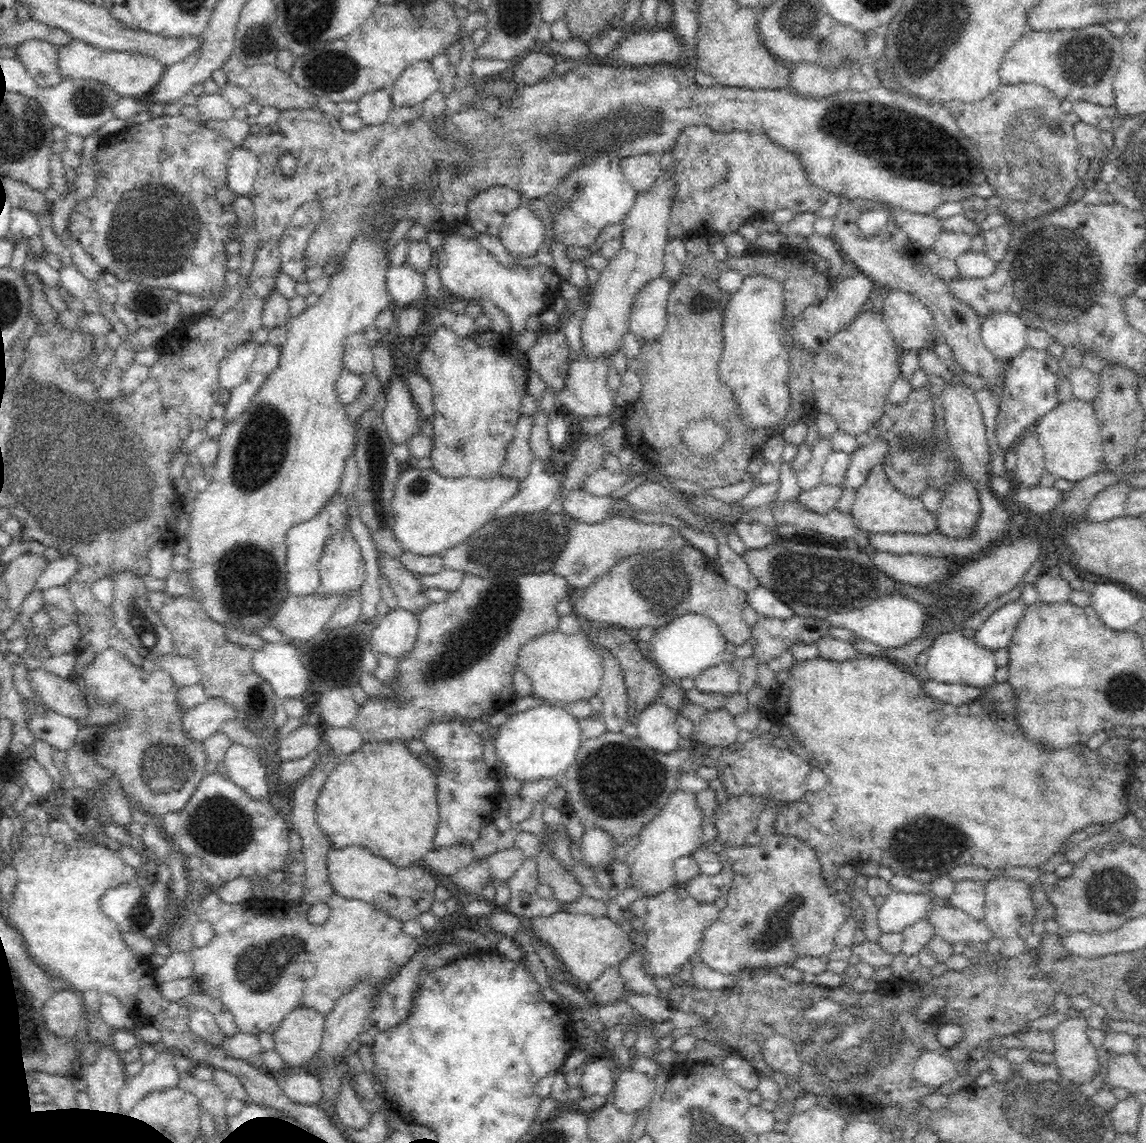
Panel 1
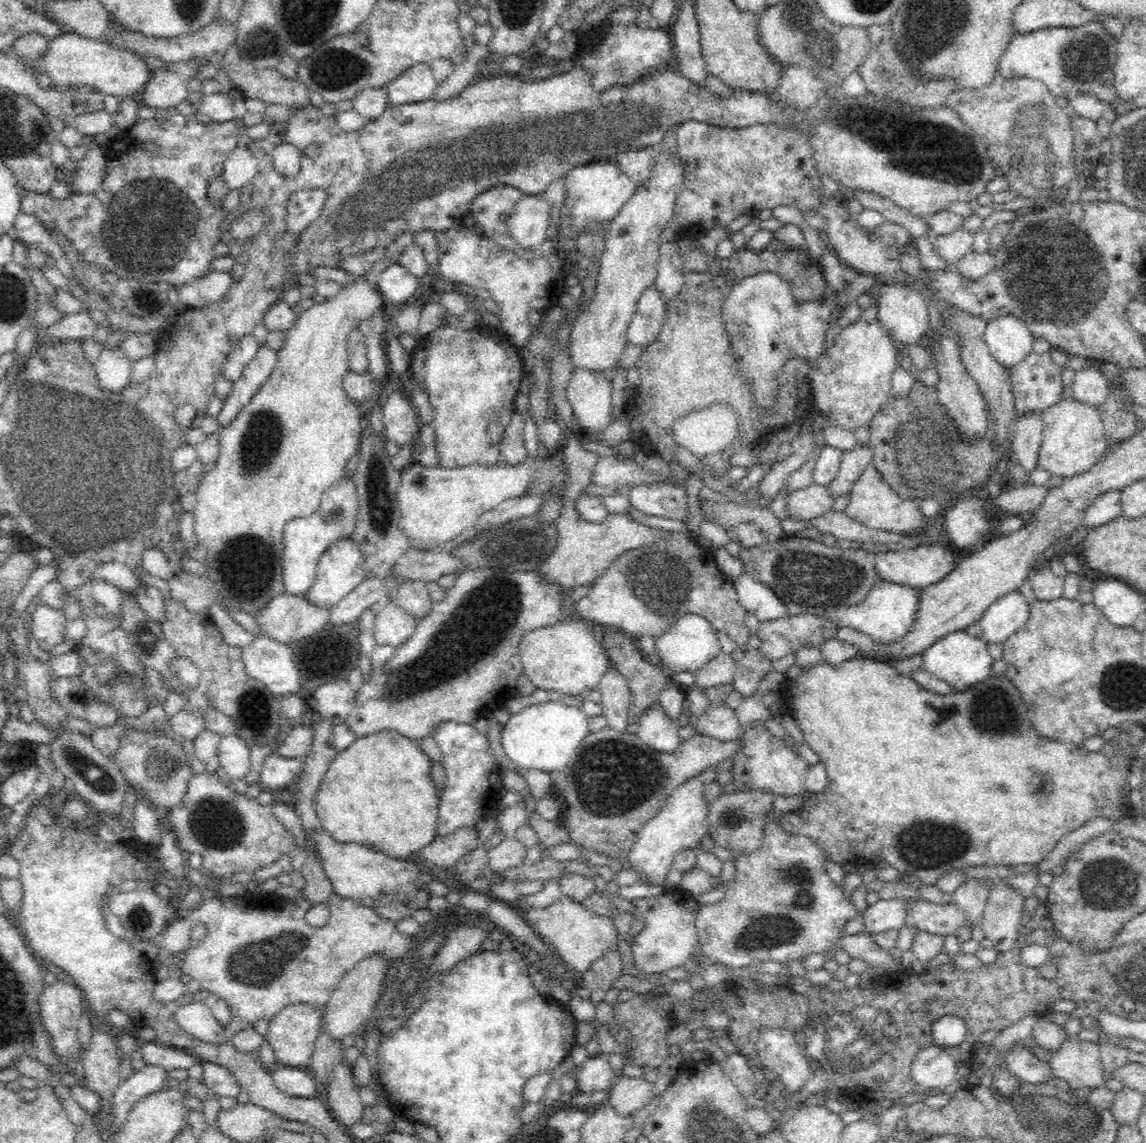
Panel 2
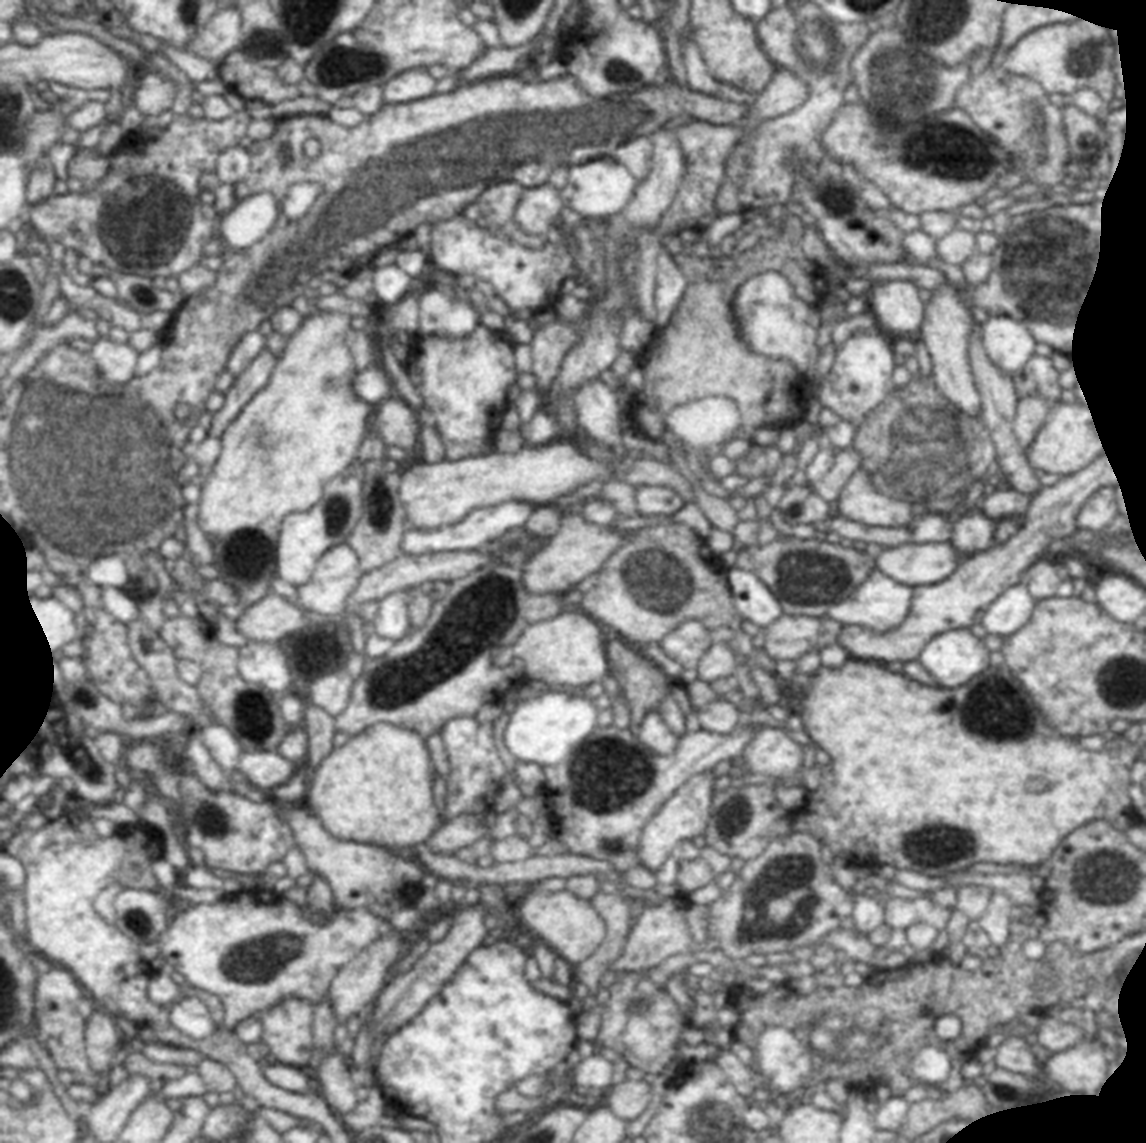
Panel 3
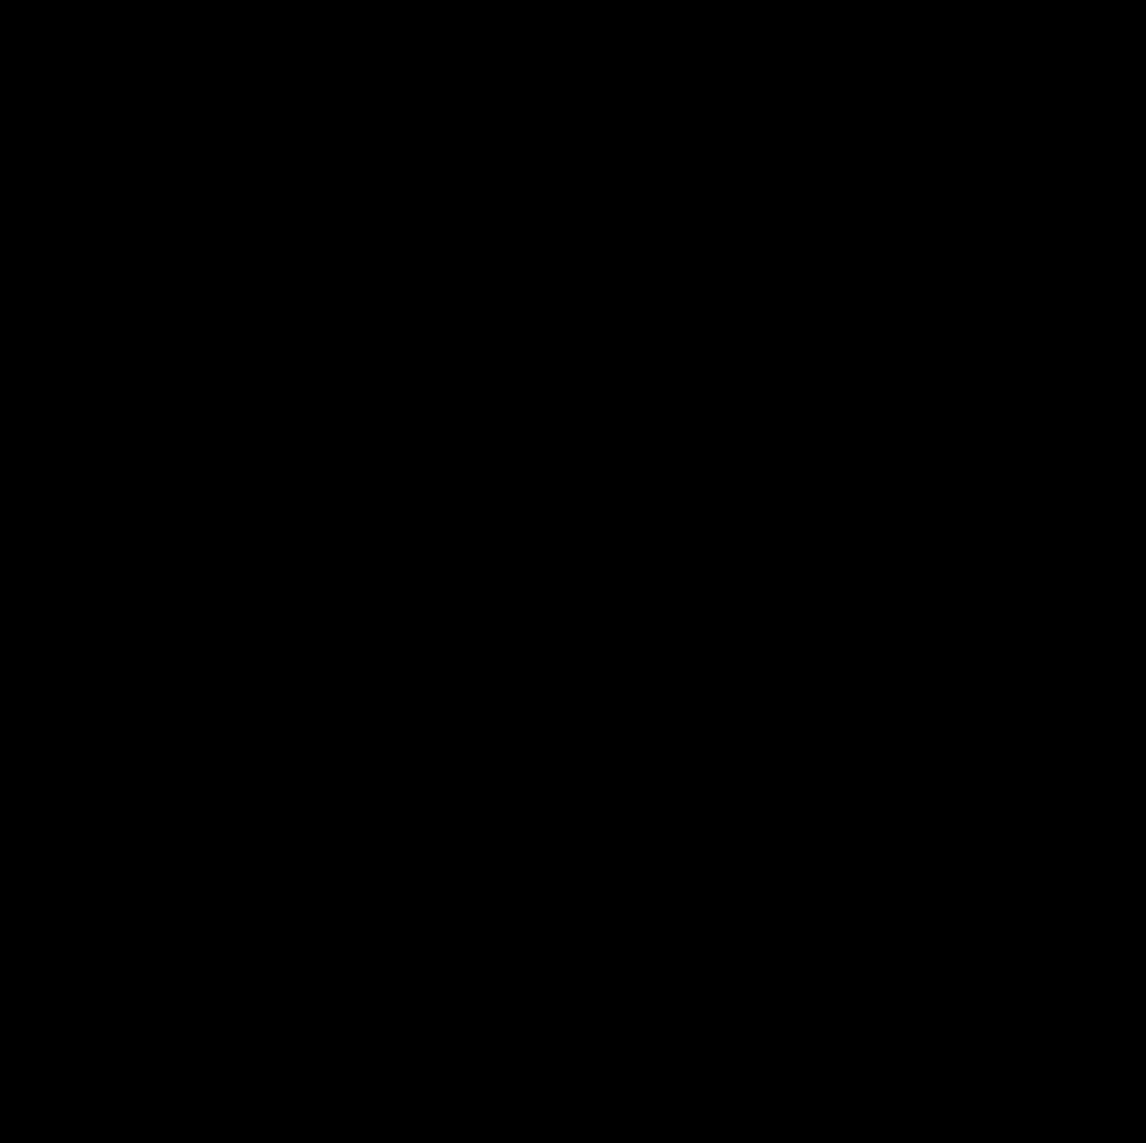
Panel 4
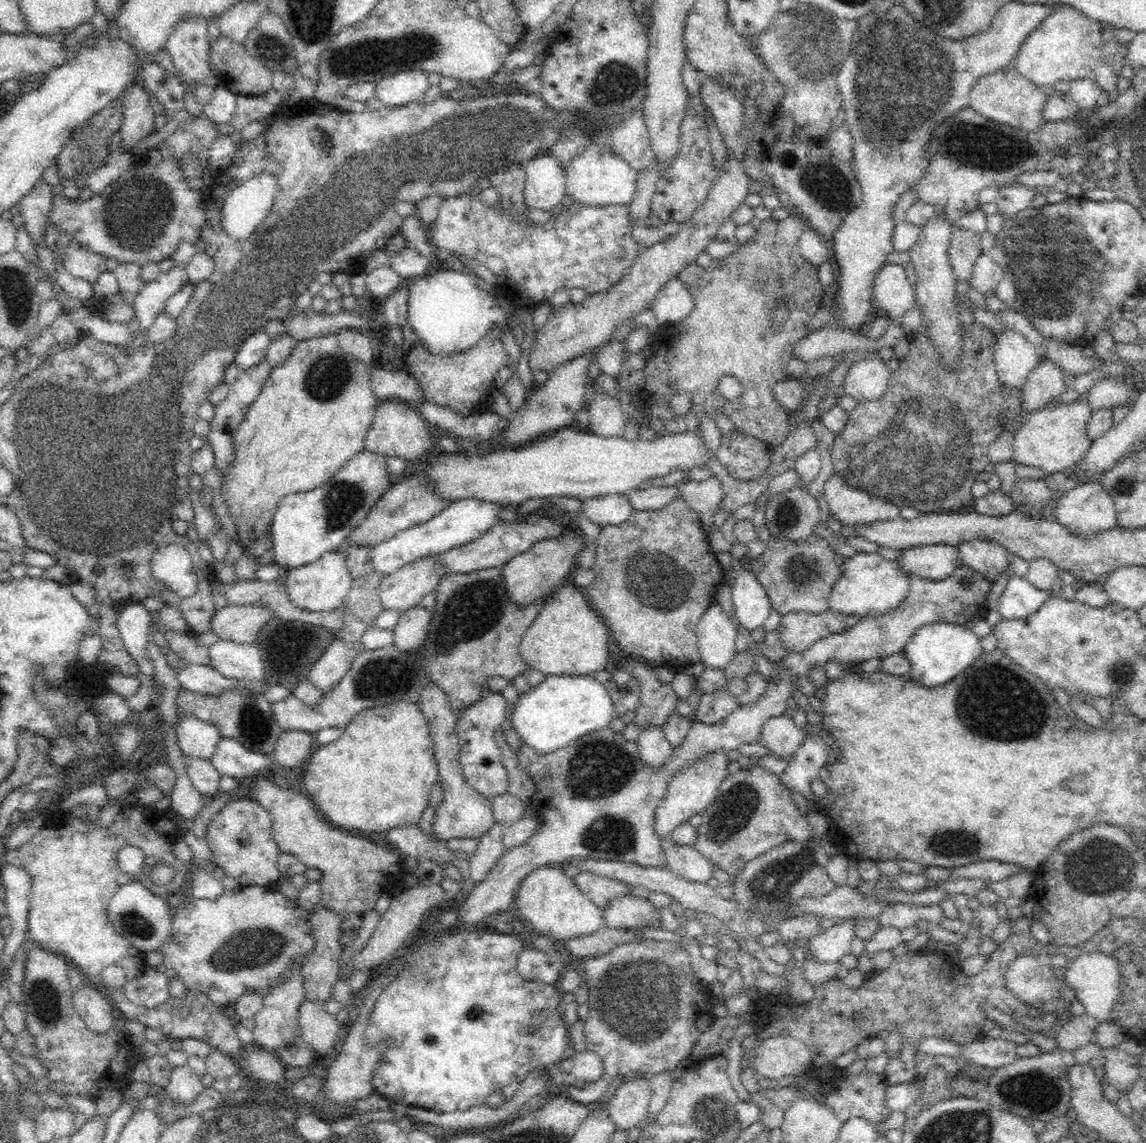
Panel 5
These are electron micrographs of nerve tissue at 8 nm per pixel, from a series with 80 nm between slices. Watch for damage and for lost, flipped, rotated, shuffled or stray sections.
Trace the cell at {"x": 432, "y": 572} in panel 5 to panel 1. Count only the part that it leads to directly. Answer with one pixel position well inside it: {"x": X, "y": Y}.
{"x": 396, "y": 637}

